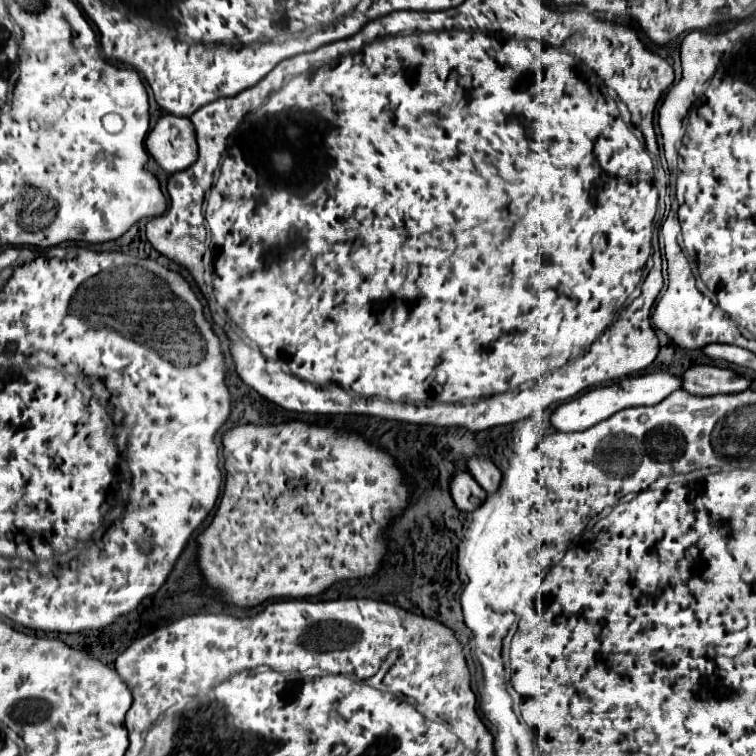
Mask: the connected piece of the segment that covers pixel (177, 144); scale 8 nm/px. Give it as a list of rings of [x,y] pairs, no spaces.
[[[164,115],[150,131],[146,147],[166,173],[182,171],[190,167],[198,155],[194,125],[186,117]]]

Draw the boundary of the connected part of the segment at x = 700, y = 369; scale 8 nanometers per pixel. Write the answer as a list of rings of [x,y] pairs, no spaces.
[[[696,365],[682,375],[684,389],[692,395],[718,395],[718,393],[740,393],[750,389],[750,381],[730,369],[712,365]]]

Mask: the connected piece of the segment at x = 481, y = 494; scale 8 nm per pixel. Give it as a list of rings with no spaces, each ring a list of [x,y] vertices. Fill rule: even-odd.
[[[470,473],[454,475],[454,479],[450,483],[450,493],[452,493],[456,507],[466,513],[478,509],[486,499],[486,491],[474,481],[474,477]]]

